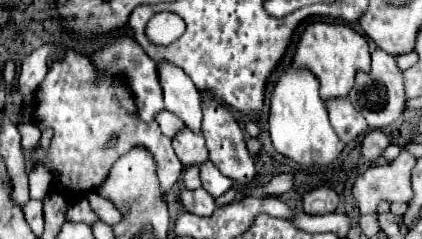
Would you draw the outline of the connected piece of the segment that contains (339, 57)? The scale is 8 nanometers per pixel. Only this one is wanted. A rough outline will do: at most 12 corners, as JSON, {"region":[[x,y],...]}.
{"region":[[310,22],[292,62],[320,80],[322,100],[348,96],[370,70],[368,38]]}

